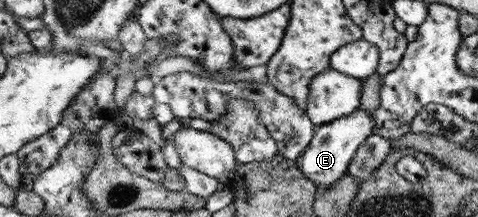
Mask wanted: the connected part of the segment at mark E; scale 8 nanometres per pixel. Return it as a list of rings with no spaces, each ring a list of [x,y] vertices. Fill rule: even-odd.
[[[357,109],[344,118],[320,125],[317,127],[312,141],[306,146],[306,150],[302,152],[300,158],[297,158],[298,167],[306,177],[316,183],[318,193],[324,192],[324,189],[332,186],[348,172],[353,156],[357,154],[362,144],[373,136],[374,130],[375,118],[372,113],[368,113],[364,109]]]

